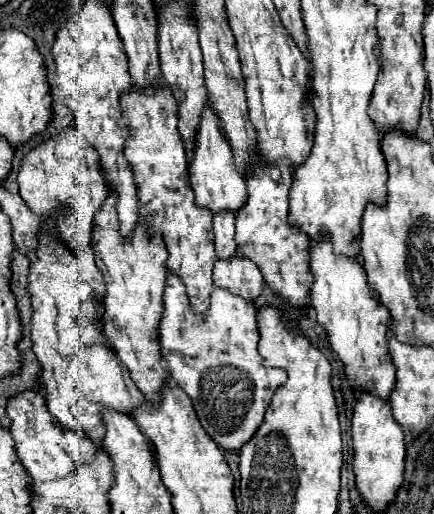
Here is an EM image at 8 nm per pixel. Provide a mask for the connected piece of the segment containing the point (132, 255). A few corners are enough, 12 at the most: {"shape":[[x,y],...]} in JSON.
{"shape":[[110,189],[92,251],[102,327],[148,401],[168,377],[158,345],[168,251],[138,217],[120,237]]}

